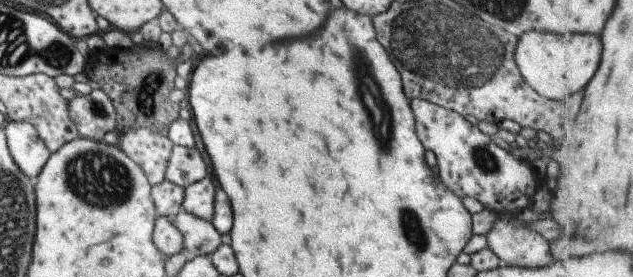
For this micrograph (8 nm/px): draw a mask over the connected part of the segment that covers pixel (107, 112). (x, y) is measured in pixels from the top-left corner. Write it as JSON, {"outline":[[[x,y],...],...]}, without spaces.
{"outline":[[[93,89],[89,94],[78,93],[67,102],[69,116],[81,137],[103,141],[107,132],[117,131],[115,107],[103,90]]]}

